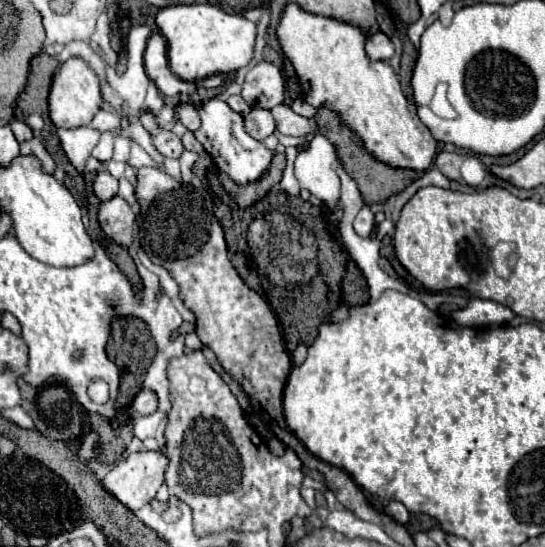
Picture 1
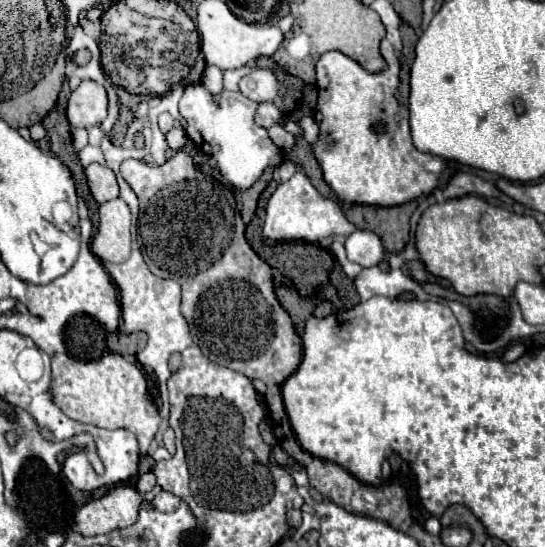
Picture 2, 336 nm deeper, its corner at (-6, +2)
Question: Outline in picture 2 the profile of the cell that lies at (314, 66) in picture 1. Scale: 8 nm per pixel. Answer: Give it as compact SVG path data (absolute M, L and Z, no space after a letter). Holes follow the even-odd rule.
M382 40L382 56L388 68L380 74L366 72L358 62L342 52L326 52L316 62L318 80L318 110L322 112L320 128L334 138L332 146L312 146L314 156L322 168L324 180L346 204L366 206L400 206L430 194L438 186L438 176L428 172L426 162L434 160L432 154L418 152L410 138L408 108L398 104L394 90L398 88L400 62L392 44ZM384 122L386 132L376 134L374 124Z

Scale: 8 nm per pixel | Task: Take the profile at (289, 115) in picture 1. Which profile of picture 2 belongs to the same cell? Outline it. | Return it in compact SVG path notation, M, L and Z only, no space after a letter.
M262 102L256 110L256 124L260 124L262 128L270 128L280 120L282 112L272 104L272 102Z

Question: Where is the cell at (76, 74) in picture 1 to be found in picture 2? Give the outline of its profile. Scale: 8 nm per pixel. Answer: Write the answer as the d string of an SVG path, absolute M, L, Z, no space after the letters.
M82 80L82 84L70 94L68 120L72 128L92 128L106 118L108 98L100 84Z

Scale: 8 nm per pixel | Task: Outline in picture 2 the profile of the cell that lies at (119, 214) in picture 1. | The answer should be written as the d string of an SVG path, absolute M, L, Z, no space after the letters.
M122 198L108 200L98 208L98 232L90 250L102 262L124 262L132 253L132 214Z

